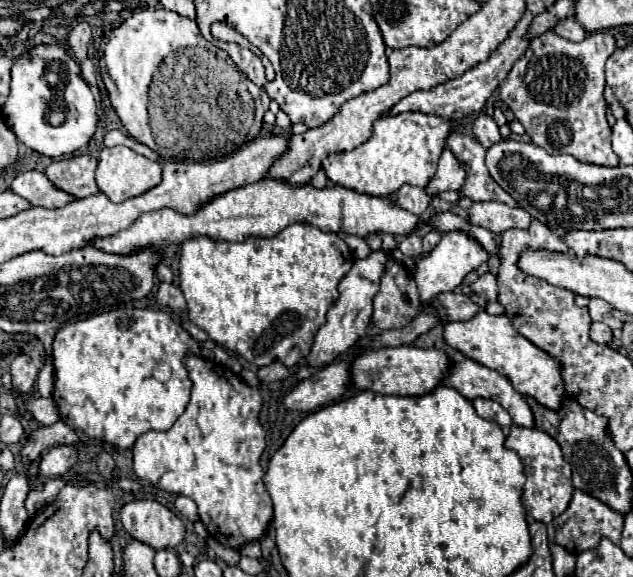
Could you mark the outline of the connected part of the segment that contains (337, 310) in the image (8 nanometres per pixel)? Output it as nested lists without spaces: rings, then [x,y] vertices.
[[[384,249],[370,251],[368,257],[356,259],[352,269],[348,271],[348,275],[344,275],[344,279],[338,283],[340,299],[328,311],[326,323],[320,327],[320,331],[314,339],[312,351],[308,355],[308,363],[312,367],[330,365],[340,353],[344,353],[346,349],[356,345],[356,341],[360,341],[368,333],[368,325],[370,325],[370,317],[372,317],[372,299],[380,289],[380,279],[386,271],[386,261],[388,259],[390,259],[390,253],[384,251]]]

